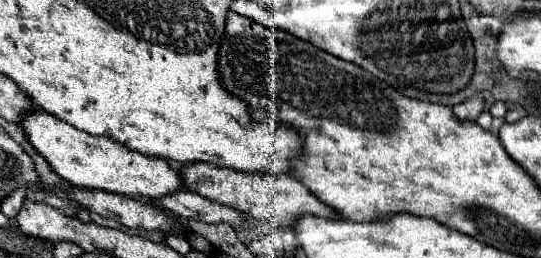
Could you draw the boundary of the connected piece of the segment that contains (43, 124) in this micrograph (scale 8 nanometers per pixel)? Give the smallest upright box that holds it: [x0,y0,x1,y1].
[21,110,183,200]

